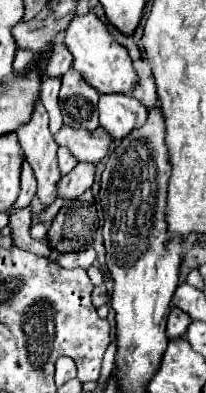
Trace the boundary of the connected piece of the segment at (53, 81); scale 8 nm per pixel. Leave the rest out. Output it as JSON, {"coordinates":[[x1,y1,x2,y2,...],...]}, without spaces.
{"coordinates":[[49,76,43,78,43,84,41,84,41,102,49,112,49,118,51,118,49,128,51,128,53,134,63,126,61,112,59,112,59,106,57,106,59,86,61,86,61,78,49,78]]}

